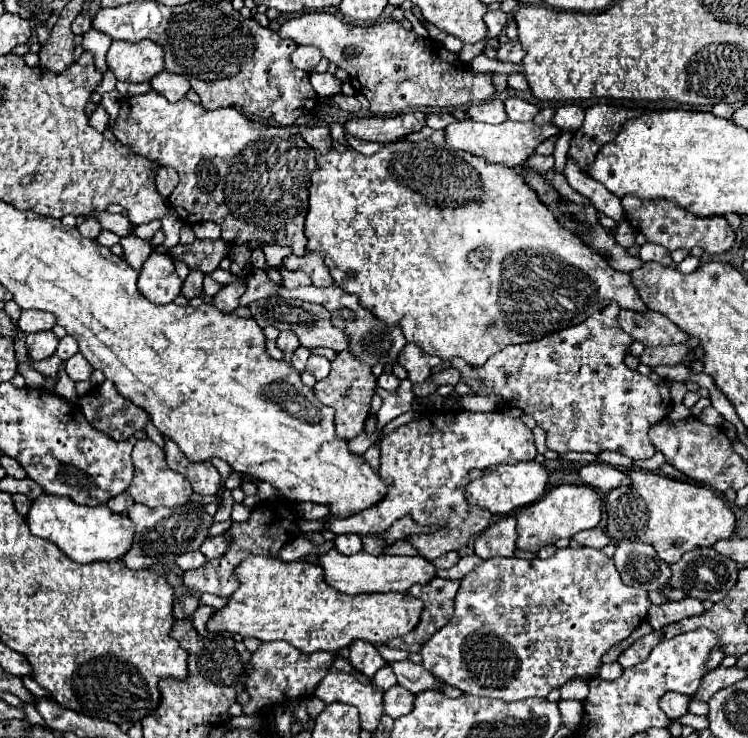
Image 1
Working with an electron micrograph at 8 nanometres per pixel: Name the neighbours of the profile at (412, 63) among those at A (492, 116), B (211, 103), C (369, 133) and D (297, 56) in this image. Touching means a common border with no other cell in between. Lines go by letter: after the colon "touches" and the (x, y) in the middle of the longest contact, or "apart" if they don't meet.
A: touches (477, 102)
B: touches (286, 38)
C: touches (396, 113)
D: touches (311, 45)

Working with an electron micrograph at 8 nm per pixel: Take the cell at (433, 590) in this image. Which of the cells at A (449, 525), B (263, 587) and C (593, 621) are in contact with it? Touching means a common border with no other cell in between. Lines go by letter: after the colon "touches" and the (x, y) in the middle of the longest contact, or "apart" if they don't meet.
A: apart
B: touches (419, 617)
C: touches (447, 622)

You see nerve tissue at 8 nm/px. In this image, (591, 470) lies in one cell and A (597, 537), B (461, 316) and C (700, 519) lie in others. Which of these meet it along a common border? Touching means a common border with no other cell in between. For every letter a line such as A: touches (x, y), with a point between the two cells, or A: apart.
A: apart
B: apart
C: touches (622, 485)

